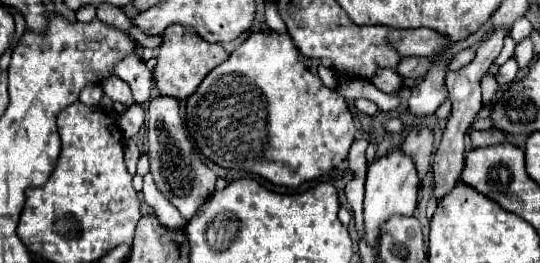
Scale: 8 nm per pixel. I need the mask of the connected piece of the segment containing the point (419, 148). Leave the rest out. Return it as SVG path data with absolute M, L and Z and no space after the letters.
M416 127L410 131L410 135L406 137L406 141L402 143L402 149L406 153L410 153L410 157L414 157L416 165L418 165L418 173L424 179L428 169L430 169L430 161L432 161L432 153L434 153L434 133L428 127Z

